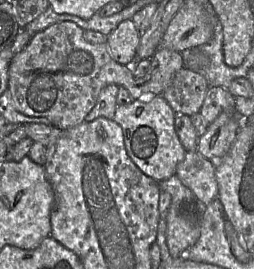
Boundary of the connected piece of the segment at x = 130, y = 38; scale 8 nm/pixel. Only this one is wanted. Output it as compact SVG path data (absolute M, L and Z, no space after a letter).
M132 20L119 23L106 38L106 45L112 59L121 65L132 66L136 61L140 35Z

